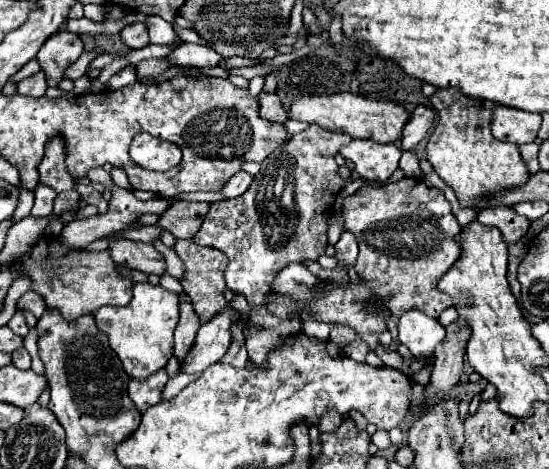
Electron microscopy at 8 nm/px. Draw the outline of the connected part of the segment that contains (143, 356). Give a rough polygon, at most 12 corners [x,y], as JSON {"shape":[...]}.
{"shape":[[135,283],[97,327],[129,377],[145,381],[173,355],[179,297]]}

